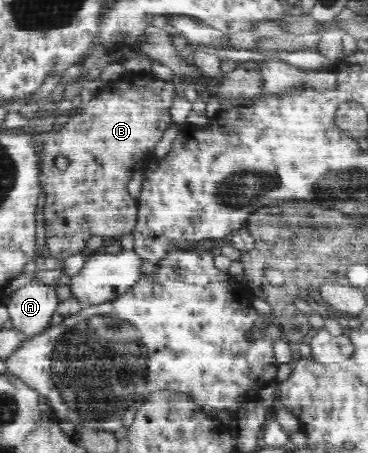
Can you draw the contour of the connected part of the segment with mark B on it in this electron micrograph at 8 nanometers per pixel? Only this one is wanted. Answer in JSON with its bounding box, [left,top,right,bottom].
[32,79,173,260]

